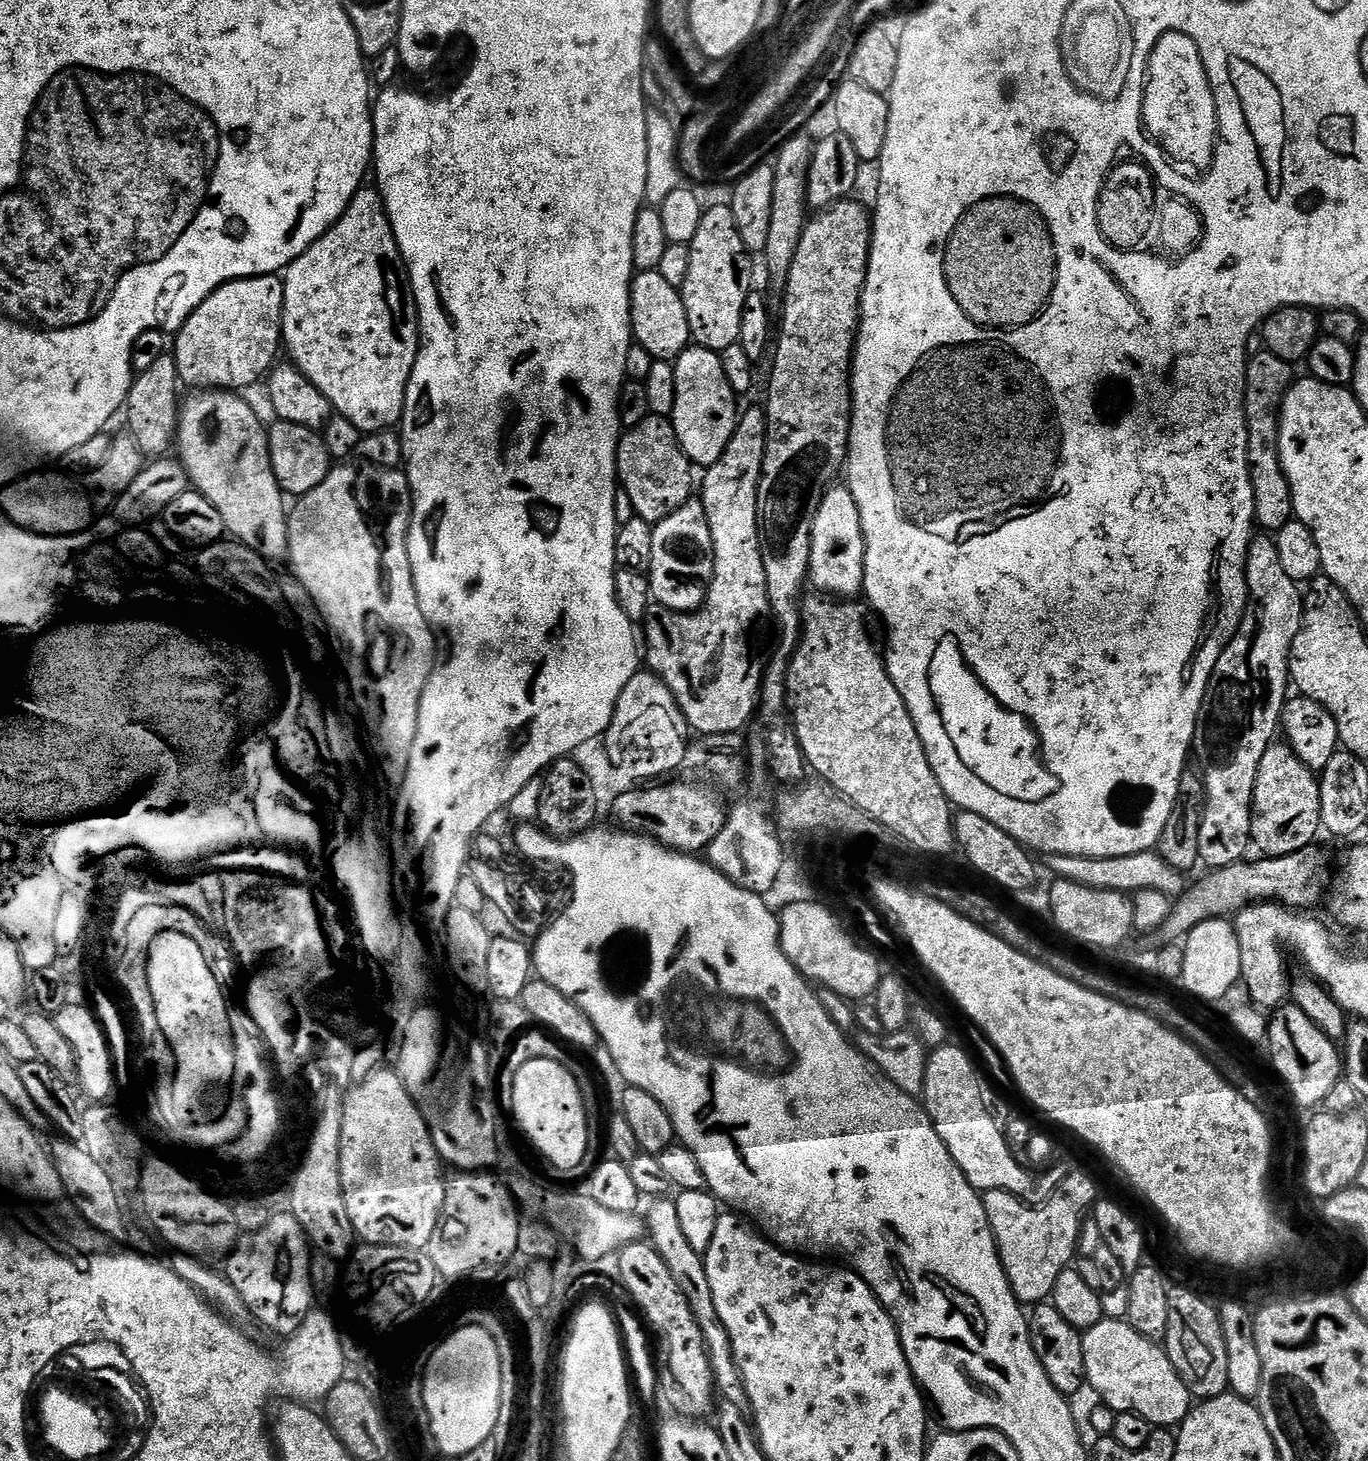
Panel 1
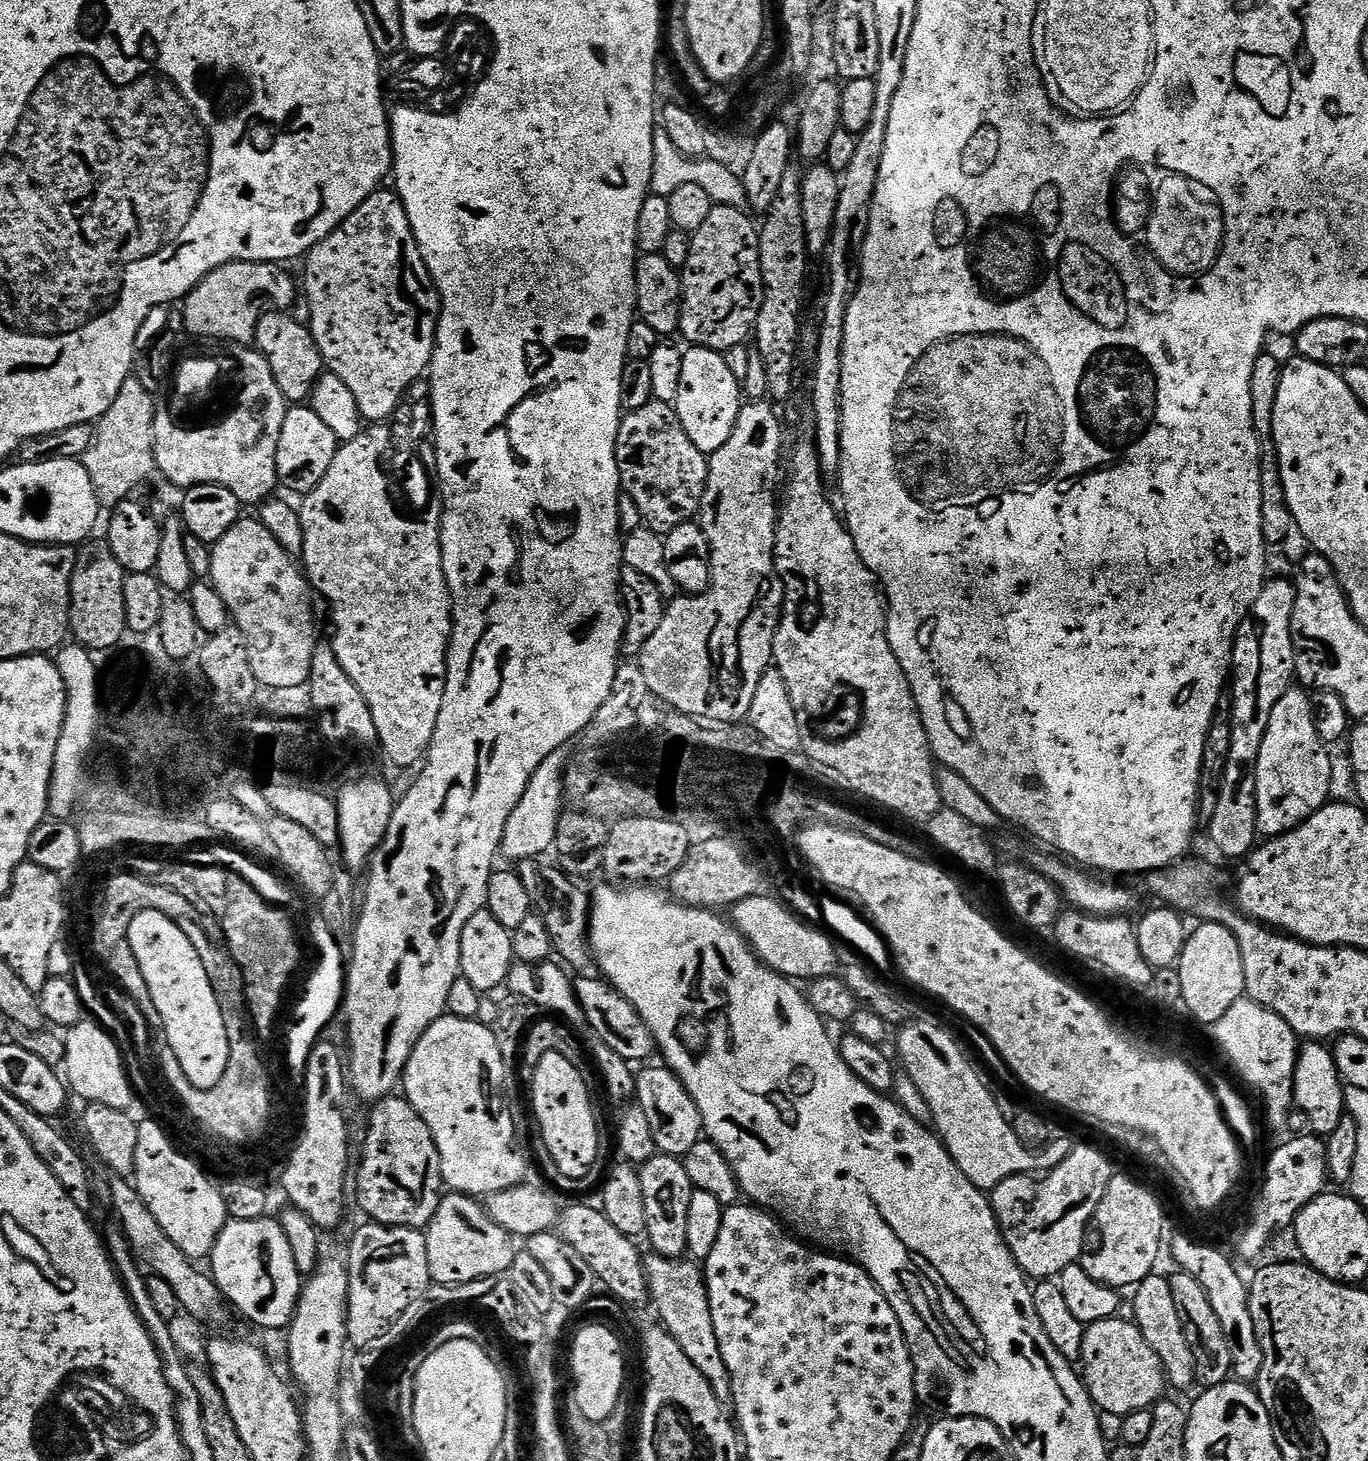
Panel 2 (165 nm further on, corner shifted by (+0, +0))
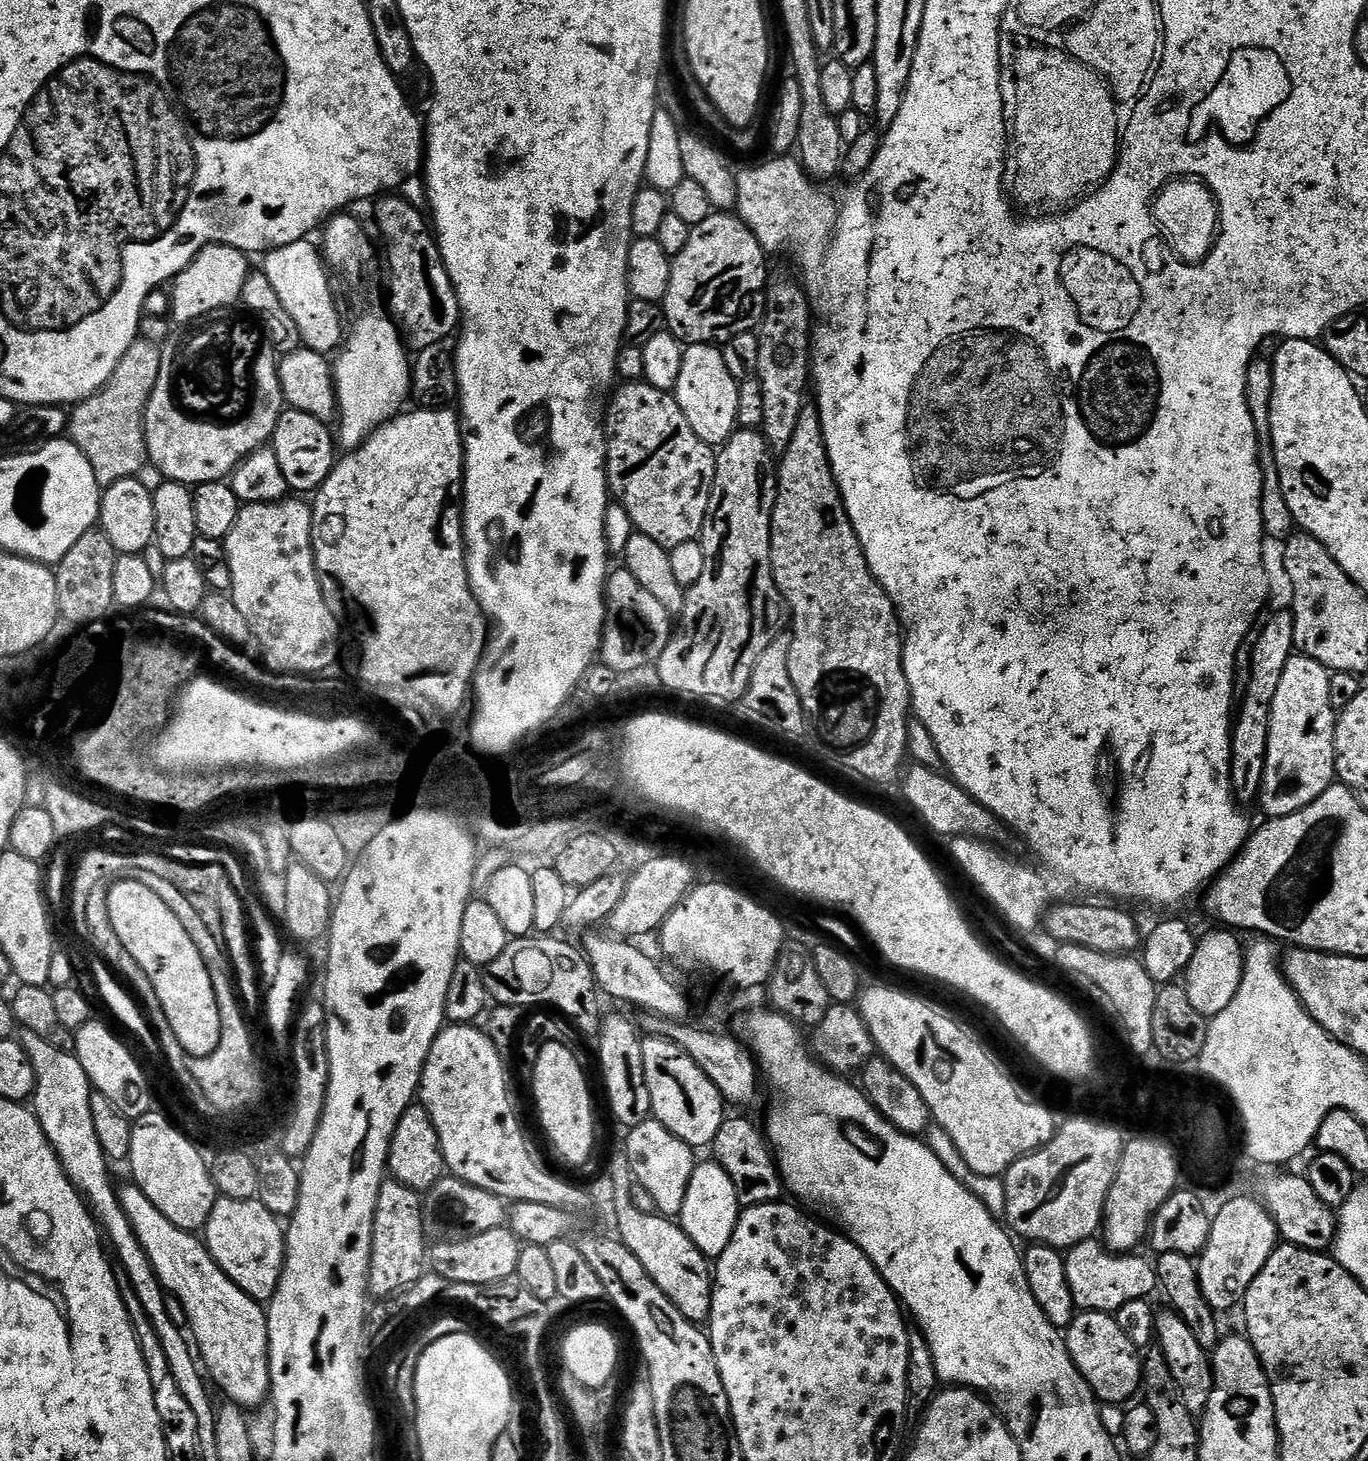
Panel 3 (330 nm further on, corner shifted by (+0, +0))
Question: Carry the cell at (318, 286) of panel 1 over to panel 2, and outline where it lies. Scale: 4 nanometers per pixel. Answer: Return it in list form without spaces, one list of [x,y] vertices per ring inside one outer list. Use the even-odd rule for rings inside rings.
[[[377,190],[371,196],[367,196],[325,240],[315,244],[306,253],[306,259],[303,261],[305,264],[302,296],[303,299],[304,296],[308,299],[307,319],[314,334],[314,342],[318,342],[318,350],[324,359],[325,369],[342,378],[342,382],[346,382],[346,386],[353,392],[354,399],[358,402],[358,410],[368,422],[387,421],[399,406],[400,399],[406,394],[408,387],[427,373],[432,362],[432,351],[436,345],[436,327],[440,321],[440,295],[430,278],[430,270],[426,270],[426,262],[422,262],[422,250],[418,250],[418,242],[410,230],[410,218],[406,218],[406,206],[402,206],[400,197],[395,191],[384,191]]]

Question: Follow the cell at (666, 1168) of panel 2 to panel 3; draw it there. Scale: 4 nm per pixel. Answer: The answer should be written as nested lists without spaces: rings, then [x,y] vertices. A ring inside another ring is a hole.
[[[649,1118],[634,1126],[627,1133],[622,1153],[629,1159],[635,1183],[646,1186],[650,1198],[654,1198],[656,1212],[661,1216],[679,1217],[686,1202],[686,1190],[698,1163],[697,1153],[682,1138],[670,1134],[662,1122]]]

